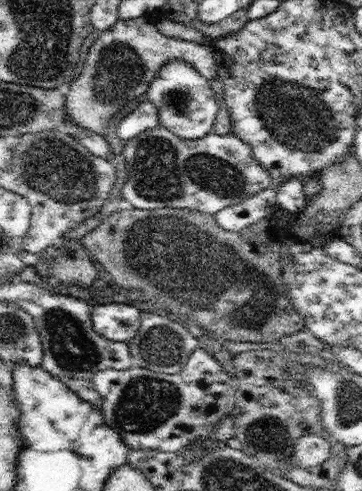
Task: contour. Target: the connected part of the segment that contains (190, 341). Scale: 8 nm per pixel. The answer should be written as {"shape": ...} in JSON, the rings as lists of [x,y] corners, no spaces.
{"shape":[[[142,312],[141,325],[134,338],[128,342],[133,363],[139,368],[146,368],[152,372],[175,374],[186,367],[188,357],[196,350],[198,341],[188,331],[188,328],[152,312]]]}

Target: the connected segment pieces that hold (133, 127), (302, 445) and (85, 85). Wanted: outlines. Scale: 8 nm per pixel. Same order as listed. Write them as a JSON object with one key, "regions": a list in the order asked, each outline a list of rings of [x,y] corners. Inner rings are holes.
{"regions":[[[[147,100],[119,122],[117,137],[125,145],[131,138],[158,125],[158,109],[154,106],[154,103]]],[[[317,434],[301,436],[289,454],[289,462],[302,468],[320,467],[331,457],[333,442]]],[[[153,16],[118,19],[92,44],[81,73],[70,82],[70,91],[65,97],[66,118],[103,136],[114,114],[129,100],[146,93],[162,65],[174,59],[190,62],[209,80],[217,76],[214,53],[208,44],[164,36],[158,31]]]]}

